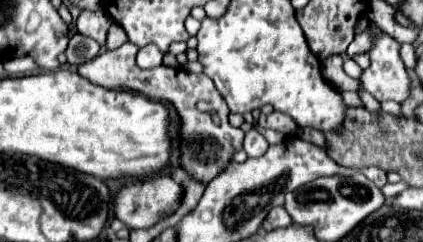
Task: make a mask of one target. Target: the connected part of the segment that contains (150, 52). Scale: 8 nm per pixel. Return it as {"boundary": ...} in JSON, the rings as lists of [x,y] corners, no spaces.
{"boundary":[[[148,44],[148,46],[144,46],[144,48],[140,48],[140,52],[138,52],[138,66],[140,68],[154,68],[154,66],[160,66],[162,64],[162,52],[158,50],[158,46],[152,46],[152,44]]]}

